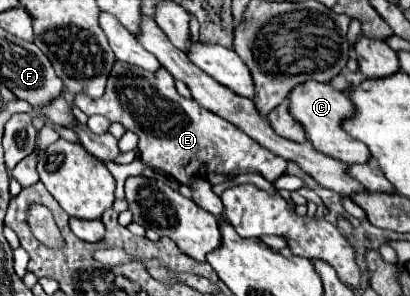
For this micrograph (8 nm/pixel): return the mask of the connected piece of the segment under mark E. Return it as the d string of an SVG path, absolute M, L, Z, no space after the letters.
M116 61L112 75L108 77L106 93L100 99L78 95L74 105L86 115L104 115L114 123L122 123L128 131L138 135L138 153L142 161L178 183L188 183L198 175L204 165L208 171L234 175L246 169L256 169L266 181L274 183L286 173L286 159L274 155L266 147L250 139L242 129L222 119L220 115L204 109L194 99L184 99L176 87L174 77L162 67L156 75L140 71L130 63Z

